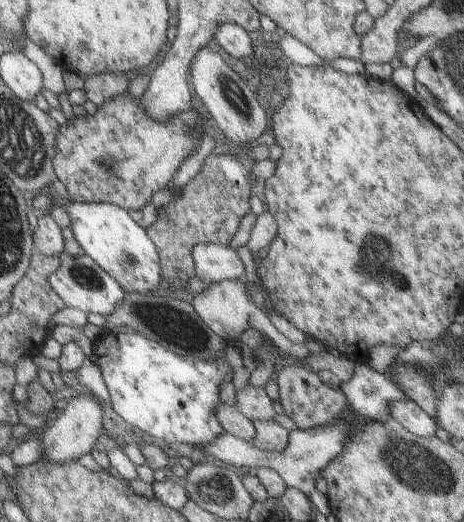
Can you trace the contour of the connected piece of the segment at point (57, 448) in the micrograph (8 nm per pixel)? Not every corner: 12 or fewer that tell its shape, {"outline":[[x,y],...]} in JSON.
{"outline":[[95,393],[76,394],[42,433],[41,462],[91,453],[103,431]]}

